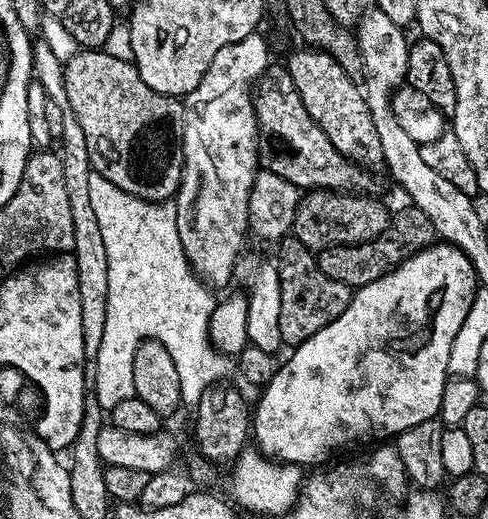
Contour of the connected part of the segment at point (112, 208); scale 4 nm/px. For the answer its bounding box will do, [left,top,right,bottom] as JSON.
[91,174,226,409]

